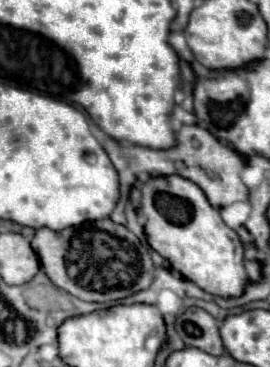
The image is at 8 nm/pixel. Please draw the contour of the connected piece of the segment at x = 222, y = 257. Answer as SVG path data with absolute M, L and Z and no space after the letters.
M178 174L152 176L144 184L142 208L146 214L144 234L148 244L164 256L174 270L192 280L202 290L214 296L238 296L248 276L244 270L244 248L238 234L228 228L216 208L212 208L204 192Z

